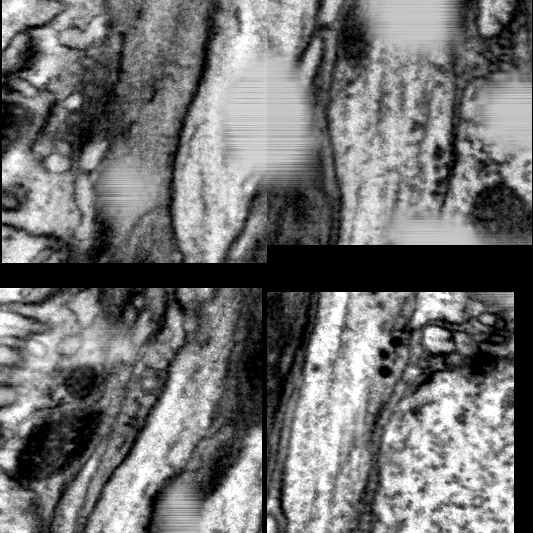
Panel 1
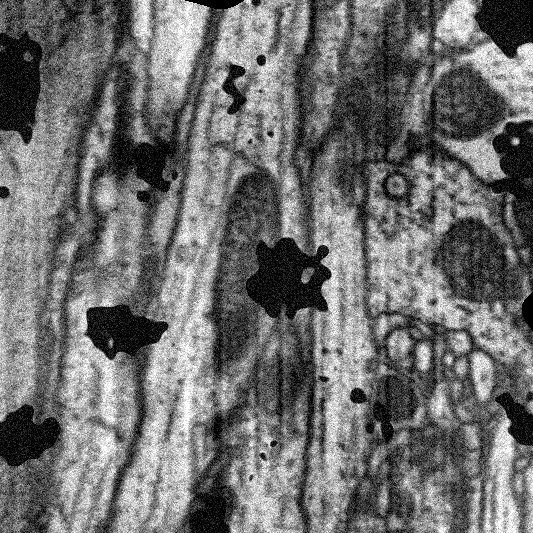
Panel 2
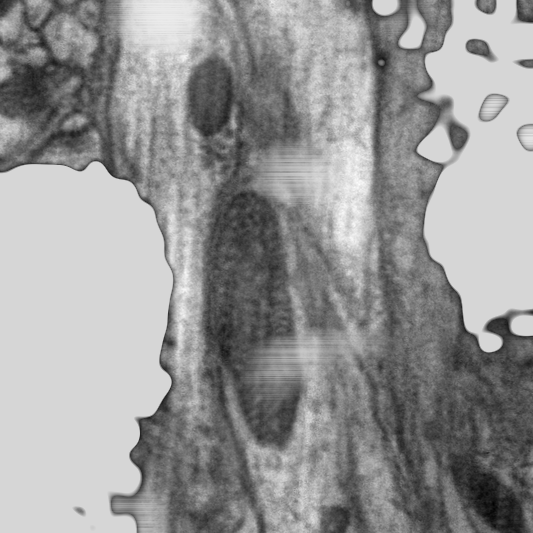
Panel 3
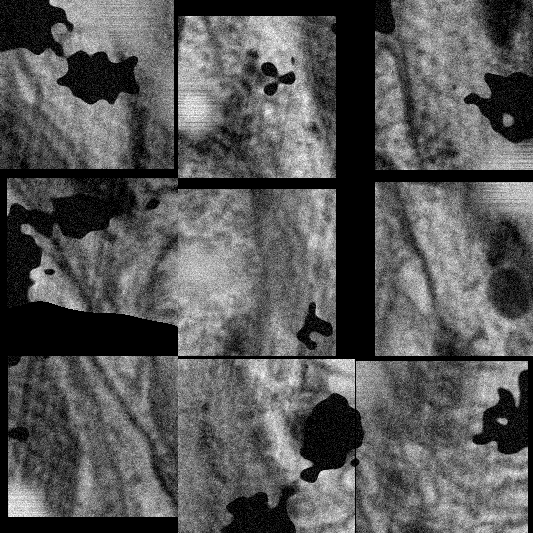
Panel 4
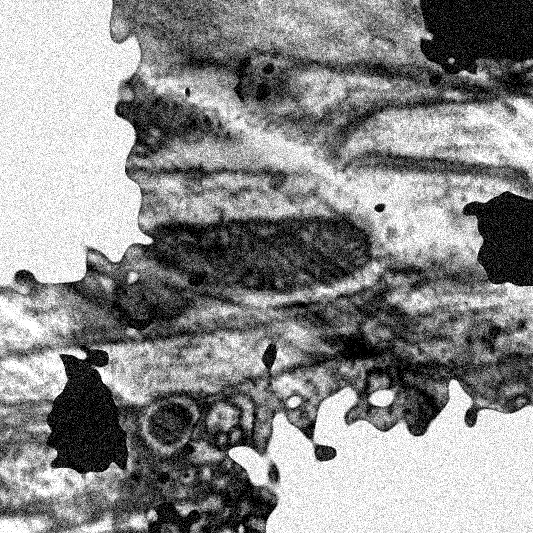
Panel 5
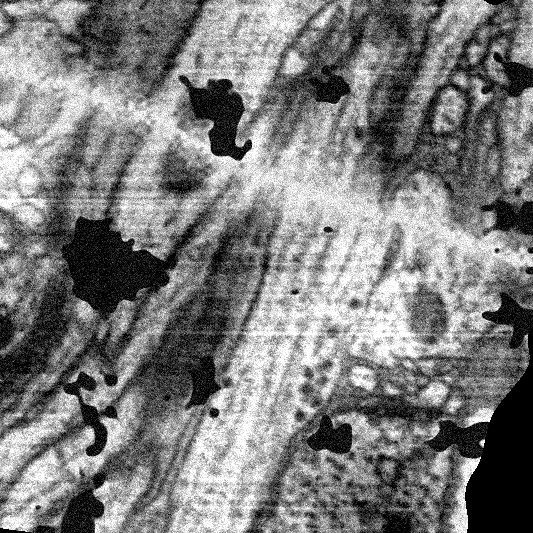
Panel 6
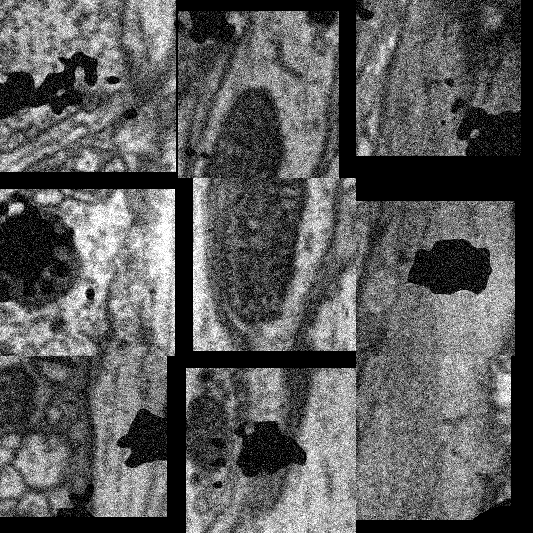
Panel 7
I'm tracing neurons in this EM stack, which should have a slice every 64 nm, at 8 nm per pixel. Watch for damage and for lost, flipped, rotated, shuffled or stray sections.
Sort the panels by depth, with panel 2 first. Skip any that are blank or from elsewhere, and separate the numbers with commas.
2, 5, 7, 3, 4, 1, 6

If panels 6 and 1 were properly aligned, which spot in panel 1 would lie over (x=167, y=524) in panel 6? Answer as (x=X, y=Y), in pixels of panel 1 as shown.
(x=282, y=527)

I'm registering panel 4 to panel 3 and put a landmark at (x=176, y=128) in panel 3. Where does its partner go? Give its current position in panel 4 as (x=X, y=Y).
(x=469, y=42)

